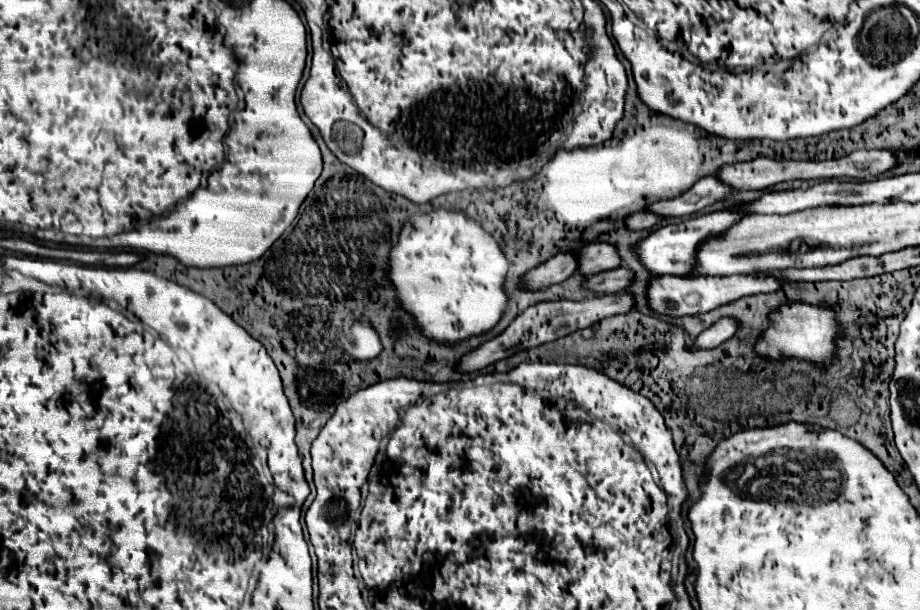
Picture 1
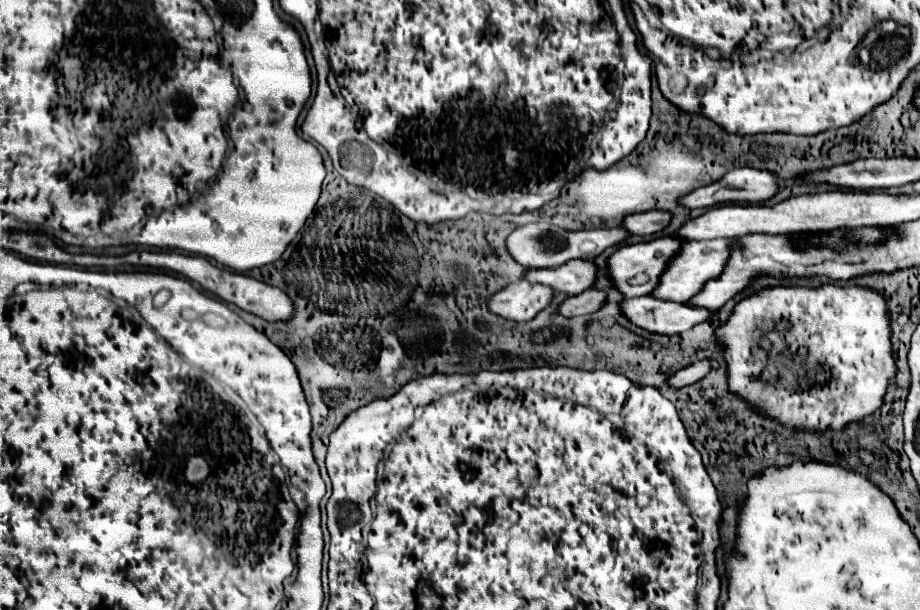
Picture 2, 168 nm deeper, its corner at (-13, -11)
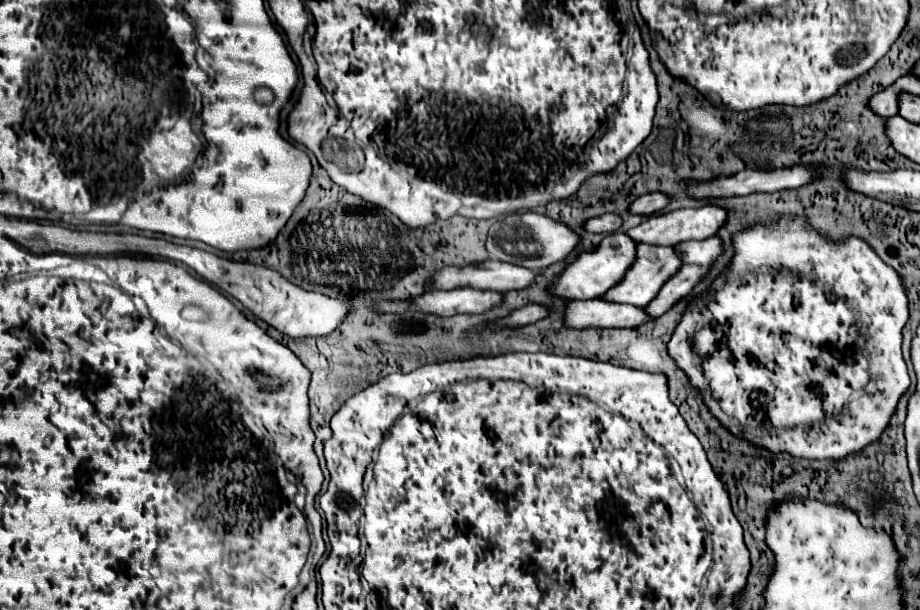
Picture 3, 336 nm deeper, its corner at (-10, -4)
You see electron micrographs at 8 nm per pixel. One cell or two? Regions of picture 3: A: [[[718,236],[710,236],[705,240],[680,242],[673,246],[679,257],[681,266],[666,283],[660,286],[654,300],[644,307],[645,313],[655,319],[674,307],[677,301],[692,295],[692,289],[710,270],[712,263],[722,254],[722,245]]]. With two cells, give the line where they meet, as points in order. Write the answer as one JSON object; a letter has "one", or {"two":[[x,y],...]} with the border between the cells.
{"A":"one"}

